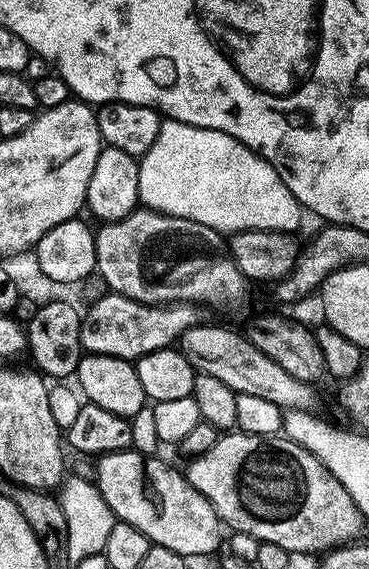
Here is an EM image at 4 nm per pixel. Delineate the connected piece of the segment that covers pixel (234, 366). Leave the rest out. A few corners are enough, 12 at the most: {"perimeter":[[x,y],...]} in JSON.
{"perimeter":[[226,325],[186,329],[198,373],[283,411],[315,408],[311,382]]}

